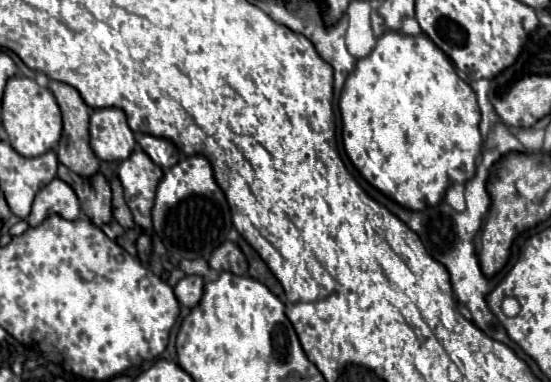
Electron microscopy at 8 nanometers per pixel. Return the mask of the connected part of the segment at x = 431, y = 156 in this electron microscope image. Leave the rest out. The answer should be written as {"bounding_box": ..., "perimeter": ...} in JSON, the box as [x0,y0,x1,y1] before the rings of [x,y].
{"bounding_box":[339,32,483,210],"perimeter":[[[385,32],[371,54],[357,60],[355,70],[345,80],[339,110],[347,156],[371,186],[395,202],[401,202],[401,206],[409,206],[411,210],[435,206],[449,186],[455,182],[465,184],[473,178],[475,160],[483,148],[477,96],[473,88],[459,78],[451,58],[429,36]]]}

